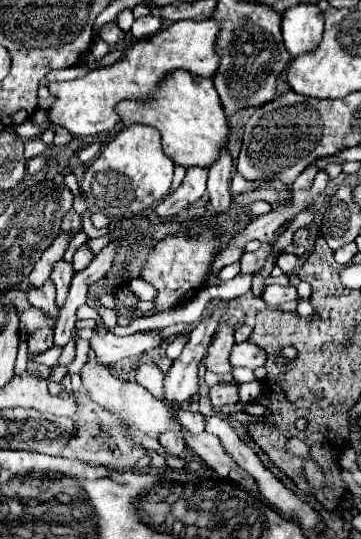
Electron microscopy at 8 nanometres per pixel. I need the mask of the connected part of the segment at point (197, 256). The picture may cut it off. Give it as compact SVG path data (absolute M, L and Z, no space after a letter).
M206 229L206 233L198 235L196 239L190 239L188 233L176 233L156 245L142 269L142 279L152 283L158 291L154 299L156 311L164 311L178 303L184 303L186 289L194 291L202 287L202 279L206 279L206 267L210 267L210 259L214 259L216 255L216 243L218 237L214 235L214 229Z

